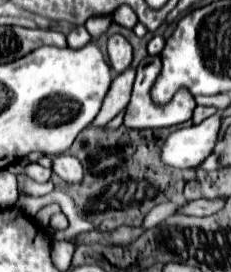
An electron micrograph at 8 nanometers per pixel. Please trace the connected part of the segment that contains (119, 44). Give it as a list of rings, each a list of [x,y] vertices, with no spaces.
[[[109,35],[107,55],[117,73],[123,73],[133,61],[133,49],[123,35]]]

